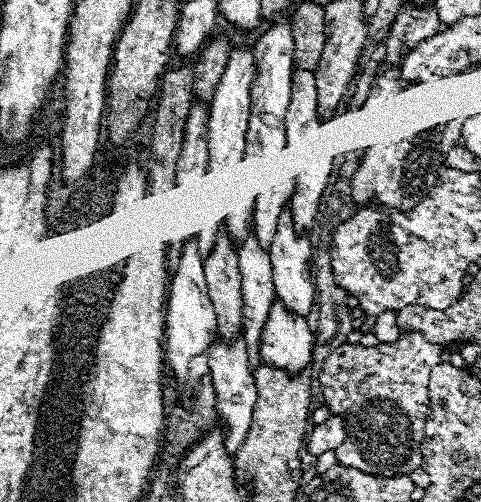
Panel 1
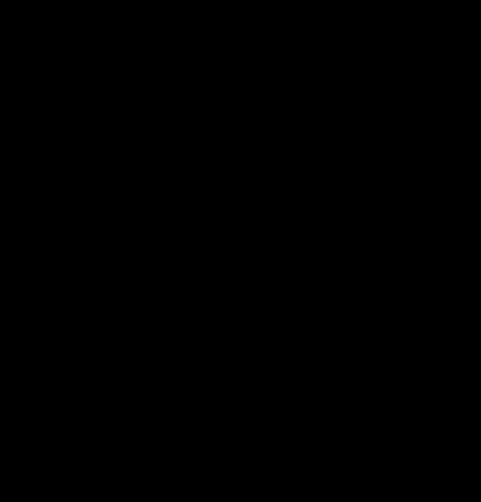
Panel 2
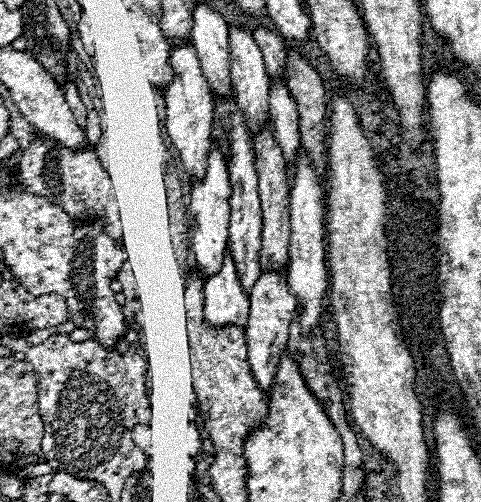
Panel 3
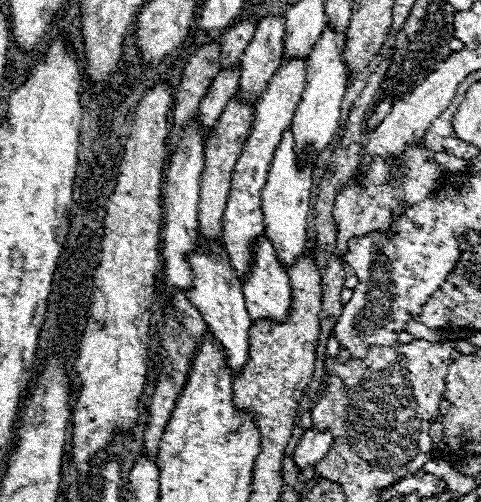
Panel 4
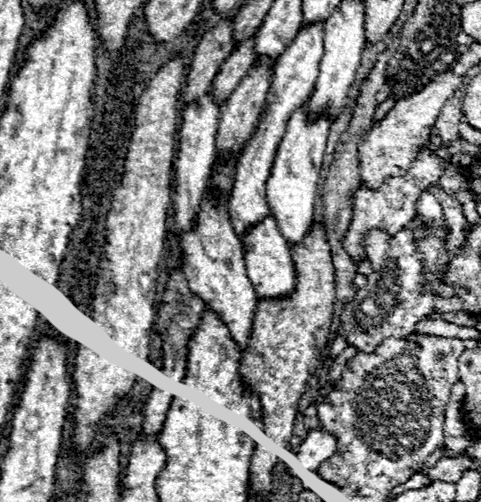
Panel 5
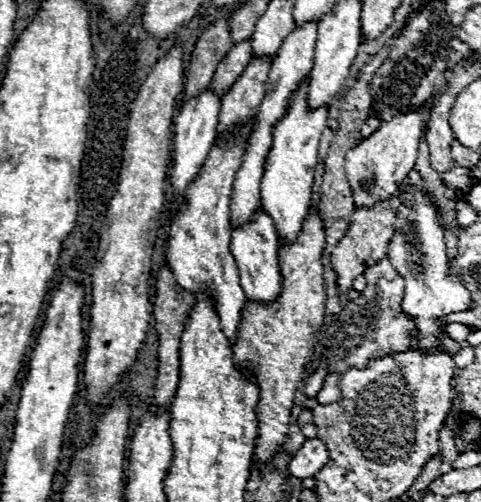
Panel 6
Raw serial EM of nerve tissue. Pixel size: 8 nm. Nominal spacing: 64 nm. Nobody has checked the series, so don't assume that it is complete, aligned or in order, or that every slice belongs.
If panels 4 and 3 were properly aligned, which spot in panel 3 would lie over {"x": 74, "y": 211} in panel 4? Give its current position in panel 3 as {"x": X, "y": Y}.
{"x": 430, "y": 207}

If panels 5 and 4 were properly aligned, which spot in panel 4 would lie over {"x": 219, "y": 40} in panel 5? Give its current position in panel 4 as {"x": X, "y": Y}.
{"x": 212, "y": 49}

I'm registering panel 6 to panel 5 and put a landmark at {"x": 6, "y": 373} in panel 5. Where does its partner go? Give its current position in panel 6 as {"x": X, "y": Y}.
{"x": 13, "y": 363}

